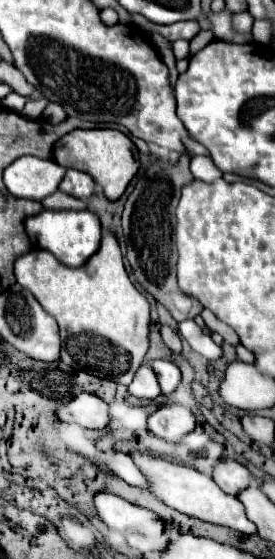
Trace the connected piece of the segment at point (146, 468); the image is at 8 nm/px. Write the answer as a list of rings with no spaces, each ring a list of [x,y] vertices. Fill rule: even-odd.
[[[133,451],[131,453],[135,465],[145,473],[145,477],[149,479],[149,489],[155,497],[159,497],[165,505],[185,513],[185,515],[191,515],[191,517],[197,517],[197,519],[203,519],[207,523],[215,523],[215,525],[223,525],[223,527],[229,527],[229,529],[235,529],[239,533],[245,533],[245,535],[255,535],[257,529],[255,525],[249,521],[249,517],[245,515],[245,509],[241,505],[241,501],[233,495],[227,495],[223,493],[217,483],[213,481],[211,475],[205,475],[193,467],[185,467],[185,465],[179,465],[179,463],[171,463],[171,461],[165,461],[165,459],[159,459],[159,457],[153,457],[153,455],[147,455],[147,453],[139,453],[139,451]]]

